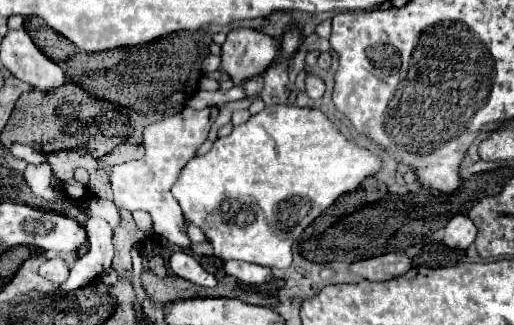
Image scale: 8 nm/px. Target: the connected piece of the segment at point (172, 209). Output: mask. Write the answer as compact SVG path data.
M184 107L180 113L170 115L144 129L145 157L140 161L114 165L110 169L110 183L112 183L116 205L128 211L140 209L150 213L154 223L152 229L178 247L190 247L190 239L186 233L184 215L180 211L178 201L172 197L170 187L176 183L180 169L196 155L196 149L206 141L208 131L216 121L216 117L218 117L218 107L204 107L204 109Z

